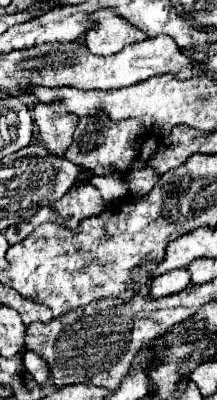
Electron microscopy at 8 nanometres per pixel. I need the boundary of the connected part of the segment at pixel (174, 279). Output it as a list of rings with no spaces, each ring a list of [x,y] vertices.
[[[188,269],[168,271],[164,275],[154,277],[154,283],[150,285],[150,295],[152,295],[152,299],[164,297],[164,295],[174,295],[176,291],[184,291],[188,285],[190,285]]]

